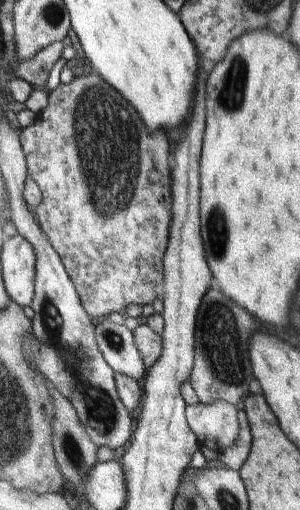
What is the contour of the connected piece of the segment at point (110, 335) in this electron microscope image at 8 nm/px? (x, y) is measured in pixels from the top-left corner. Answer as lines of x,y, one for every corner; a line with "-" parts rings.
108,318
96,320
94,322
94,334
96,334
96,344
106,360
106,364
120,376
132,378
134,382
144,380
146,376
146,366
142,362
142,356
138,348
134,346
134,336
132,330
126,330
124,326
112,324

